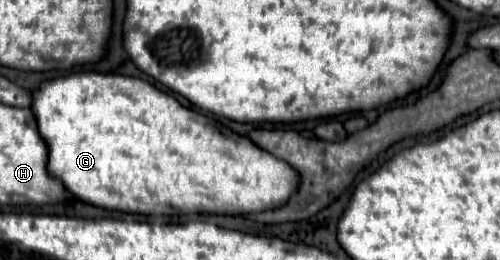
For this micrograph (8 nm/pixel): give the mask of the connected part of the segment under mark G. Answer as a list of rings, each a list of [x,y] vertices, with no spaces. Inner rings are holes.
[[[80,71],[66,77],[56,77],[50,81],[44,81],[38,85],[36,91],[32,91],[34,103],[30,105],[32,115],[38,123],[38,131],[42,141],[48,147],[48,175],[58,179],[68,193],[72,193],[78,201],[104,207],[104,209],[116,209],[126,213],[150,213],[150,215],[190,215],[190,213],[224,213],[224,215],[238,215],[238,213],[258,213],[264,209],[278,207],[288,201],[292,191],[296,189],[296,173],[290,165],[284,161],[278,161],[270,153],[262,151],[248,139],[240,137],[238,133],[232,133],[230,129],[222,127],[216,119],[206,117],[202,113],[196,113],[184,105],[180,105],[172,95],[162,93],[148,81],[136,79],[136,77],[124,77],[124,75],[108,75],[108,73],[94,73],[94,71]]]

